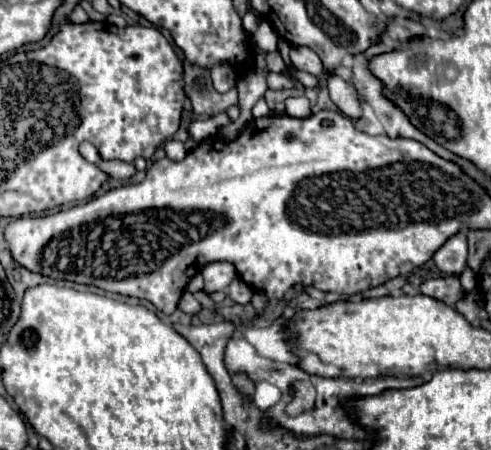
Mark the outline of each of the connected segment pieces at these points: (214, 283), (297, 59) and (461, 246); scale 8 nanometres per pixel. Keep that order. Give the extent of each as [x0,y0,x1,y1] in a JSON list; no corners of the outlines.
[[201,262,237,294],[291,48,323,76],[435,230,467,274]]

